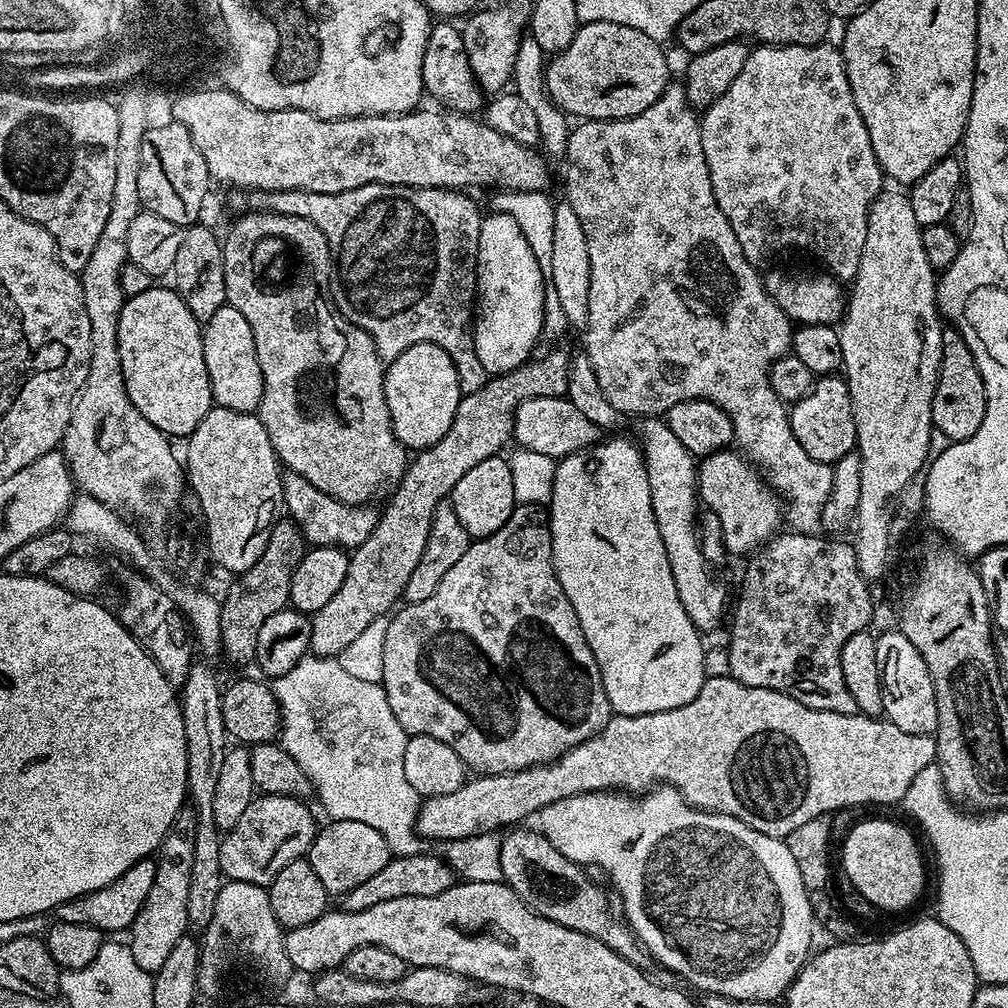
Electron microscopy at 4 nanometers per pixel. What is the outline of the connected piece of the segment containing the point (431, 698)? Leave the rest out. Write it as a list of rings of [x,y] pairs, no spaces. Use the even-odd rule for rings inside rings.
[[[534,504],[517,506],[510,518],[506,518],[506,522],[498,530],[494,530],[494,534],[481,536],[469,543],[466,554],[462,554],[462,558],[458,558],[458,562],[450,566],[450,571],[444,575],[442,582],[438,582],[438,590],[434,590],[430,598],[405,605],[404,609],[401,607],[388,620],[386,646],[382,646],[382,674],[379,679],[394,718],[398,718],[402,730],[408,736],[438,738],[438,742],[446,742],[446,746],[450,746],[450,750],[454,750],[458,758],[462,758],[465,766],[471,771],[473,768],[473,773],[497,776],[536,768],[539,764],[551,764],[572,748],[597,736],[608,725],[613,715],[612,703],[604,689],[594,650],[590,650],[590,642],[586,642],[586,634],[582,634],[578,614],[574,614],[574,606],[570,598],[566,598],[562,582],[558,582],[558,574],[552,561],[552,525],[549,513],[543,507]]]

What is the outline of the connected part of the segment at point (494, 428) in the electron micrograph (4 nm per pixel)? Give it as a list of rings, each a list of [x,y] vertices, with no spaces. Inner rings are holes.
[[[552,348],[545,356],[529,359],[513,372],[493,375],[478,390],[461,395],[450,430],[446,430],[444,437],[434,442],[434,446],[415,453],[395,485],[396,493],[389,498],[384,512],[382,508],[379,513],[374,530],[366,542],[351,553],[342,586],[338,586],[338,592],[326,602],[326,606],[322,606],[322,610],[311,613],[312,629],[308,642],[311,655],[339,657],[346,646],[370,626],[370,622],[387,617],[397,607],[396,599],[405,595],[428,544],[428,537],[432,535],[434,517],[441,507],[440,499],[451,497],[458,478],[462,478],[466,470],[497,455],[500,447],[513,439],[516,407],[523,400],[567,393],[568,369],[572,361],[571,355]]]

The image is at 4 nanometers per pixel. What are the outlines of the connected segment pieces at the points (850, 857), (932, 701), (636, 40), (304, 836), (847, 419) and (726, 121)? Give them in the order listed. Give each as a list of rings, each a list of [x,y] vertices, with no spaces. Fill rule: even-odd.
[[[864,820],[852,828],[852,833],[844,840],[844,866],[842,872],[849,876],[858,891],[879,910],[900,912],[908,908],[920,896],[924,888],[924,860],[916,840],[900,824],[888,820]]]
[[[899,630],[879,633],[876,636],[876,653],[880,659],[880,682],[884,685],[883,715],[898,730],[906,730],[906,734],[922,734],[932,736],[938,726],[938,702],[934,682],[930,678],[930,670],[926,662],[922,662],[922,654]]]
[[[590,22],[577,27],[574,38],[566,50],[555,53],[543,69],[544,85],[552,103],[569,117],[586,120],[629,120],[632,116],[642,114],[662,94],[670,83],[668,77],[668,56],[663,52],[661,41],[634,30],[634,26],[622,26],[618,22]]]
[[[260,794],[238,819],[238,824],[226,832],[220,841],[220,870],[228,880],[251,884],[271,884],[273,878],[290,862],[307,857],[308,847],[318,831],[318,823],[301,797]]]
[[[839,375],[822,376],[816,385],[798,403],[791,405],[790,415],[794,438],[814,458],[823,464],[835,465],[844,456],[853,455],[856,445],[856,419],[847,379]]]
[[[825,42],[814,46],[794,46],[782,44],[779,46],[760,46],[749,51],[748,60],[742,66],[738,78],[730,82],[726,94],[718,98],[703,113],[700,120],[700,141],[702,150],[706,154],[710,182],[714,190],[714,198],[726,214],[746,258],[753,262],[761,262],[775,252],[784,252],[787,248],[801,248],[808,252],[813,248],[816,256],[829,268],[827,271],[833,277],[841,276],[845,282],[855,277],[860,259],[862,246],[866,246],[866,226],[868,225],[868,211],[872,201],[880,195],[886,184],[886,177],[880,170],[880,164],[870,142],[870,134],[866,130],[866,122],[862,122],[862,114],[858,114],[858,106],[854,106],[854,94],[850,90],[850,82],[846,74],[844,58],[839,47],[831,48],[831,43]]]

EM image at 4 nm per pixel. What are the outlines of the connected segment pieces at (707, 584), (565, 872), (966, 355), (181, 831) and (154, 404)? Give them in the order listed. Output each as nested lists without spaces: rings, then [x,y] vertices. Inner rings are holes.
[[[648,418],[641,424],[644,425],[640,428],[639,439],[642,441],[646,476],[650,482],[652,509],[658,522],[658,534],[662,534],[666,554],[670,558],[674,586],[692,625],[701,633],[707,634],[714,631],[723,620],[725,623],[730,612],[730,596],[728,600],[727,586],[712,577],[708,560],[700,549],[700,536],[696,533],[698,464],[692,453],[686,450],[686,446],[682,446],[682,442],[674,438],[663,419]]]
[[[511,829],[500,843],[503,881],[512,892],[540,916],[602,941],[637,967],[647,967],[650,960],[643,945],[625,923],[608,920],[608,902],[599,886],[585,873],[587,871],[555,850],[543,833],[522,829]]]
[[[944,328],[944,345],[940,359],[940,373],[936,379],[936,389],[932,399],[932,426],[950,442],[970,438],[982,426],[982,418],[986,418],[988,395],[982,382],[982,374],[974,362],[974,354],[970,354],[970,346],[961,338],[955,328]]]
[[[181,807],[155,857],[154,886],[150,886],[150,894],[146,894],[146,902],[142,902],[142,910],[138,910],[138,918],[134,918],[130,929],[130,947],[134,962],[138,962],[138,966],[142,966],[142,970],[147,972],[155,974],[166,963],[166,958],[170,955],[170,950],[174,950],[178,938],[189,931],[190,872],[194,870],[195,843],[196,813],[191,807]]]
[[[153,286],[142,294],[125,299],[120,311],[120,321],[116,327],[116,345],[130,402],[134,402],[137,410],[165,436],[187,438],[192,435],[198,422],[206,418],[208,411],[214,407],[214,401],[204,361],[201,321],[196,320],[194,314],[190,314],[180,293],[171,287],[168,288]]]

